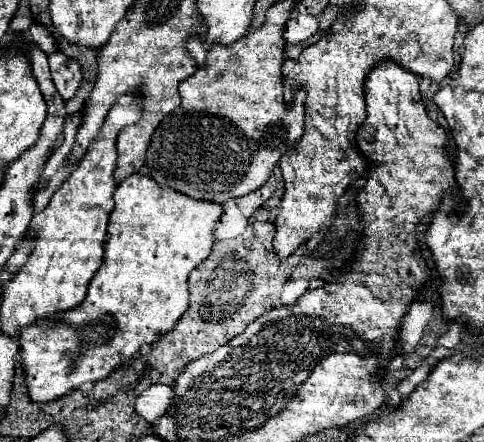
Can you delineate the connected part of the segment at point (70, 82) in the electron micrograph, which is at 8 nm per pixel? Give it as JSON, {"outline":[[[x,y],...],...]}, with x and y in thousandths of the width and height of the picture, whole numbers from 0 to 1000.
{"outline":[[[130,122],[130,131],[105,127],[101,154],[105,154],[105,172],[110,172],[118,208],[130,217],[130,226],[143,226],[155,213],[155,204],[163,199],[163,186],[171,176],[163,140],[151,131],[138,131],[134,122]]]}

